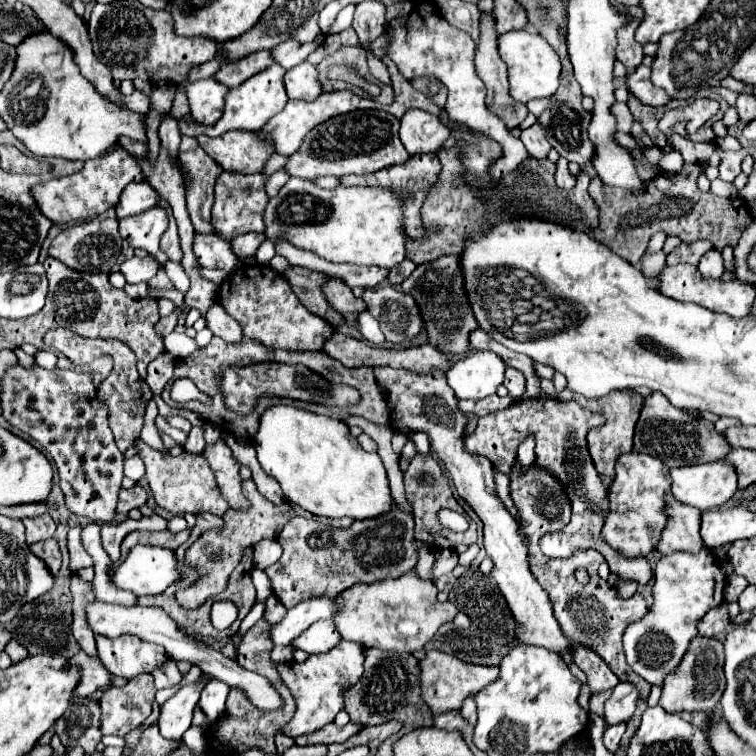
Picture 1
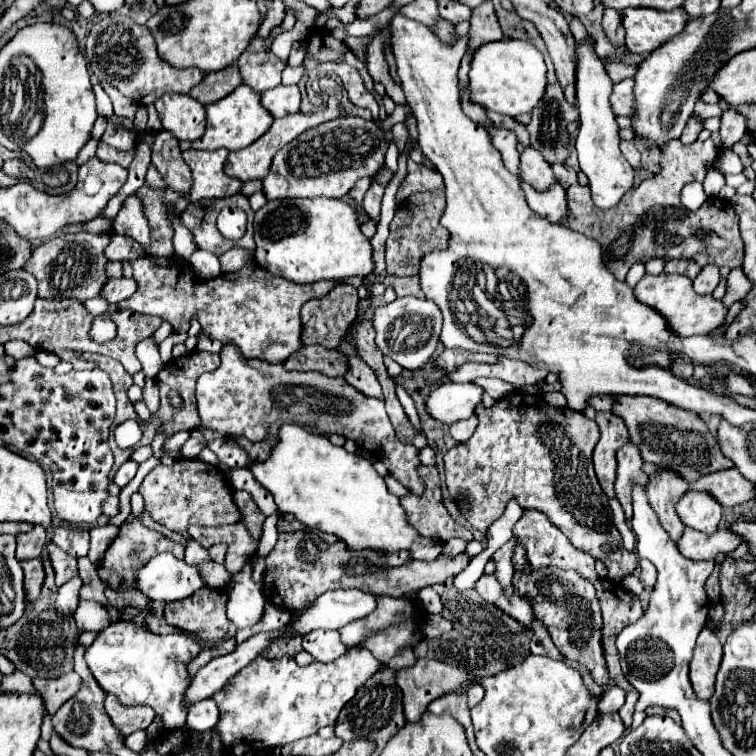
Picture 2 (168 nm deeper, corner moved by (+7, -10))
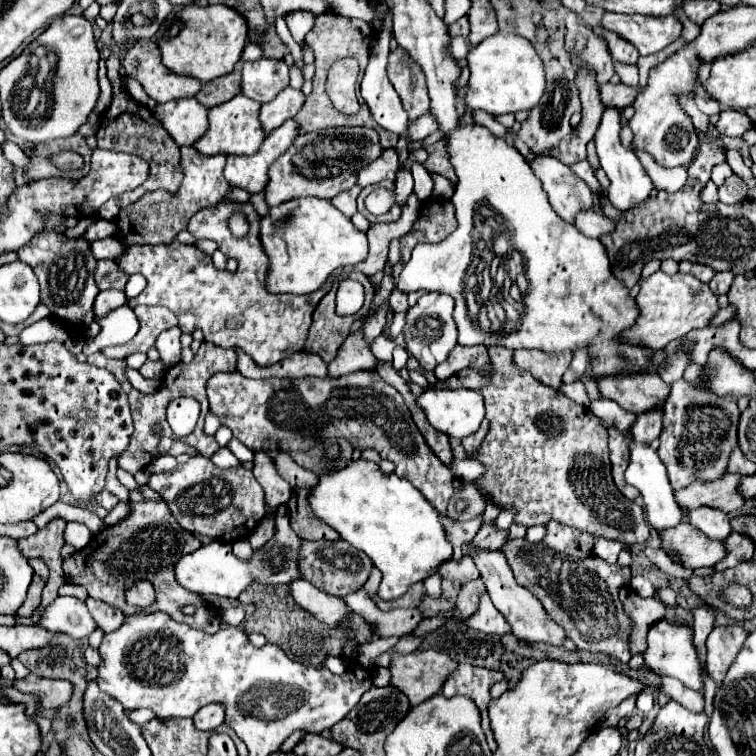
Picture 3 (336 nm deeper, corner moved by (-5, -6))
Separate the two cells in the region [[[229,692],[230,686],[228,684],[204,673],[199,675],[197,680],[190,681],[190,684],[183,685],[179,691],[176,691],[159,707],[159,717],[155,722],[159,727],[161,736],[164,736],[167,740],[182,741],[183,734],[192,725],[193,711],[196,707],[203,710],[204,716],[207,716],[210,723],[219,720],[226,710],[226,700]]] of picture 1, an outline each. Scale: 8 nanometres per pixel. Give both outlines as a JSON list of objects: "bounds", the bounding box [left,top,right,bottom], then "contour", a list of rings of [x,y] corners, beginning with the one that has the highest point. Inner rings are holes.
[{"bounds":[155,673,213,741],"contour":[[[202,673],[197,680],[183,685],[159,707],[159,717],[155,722],[161,736],[167,740],[182,741],[183,734],[192,725],[193,711],[198,707],[201,691],[213,680],[212,676]]]},{"bounds":[198,679,230,723],"contour":[[[214,679],[201,691],[198,708],[203,710],[204,716],[214,723],[223,716],[226,710],[226,700],[230,692],[230,686]]]}]

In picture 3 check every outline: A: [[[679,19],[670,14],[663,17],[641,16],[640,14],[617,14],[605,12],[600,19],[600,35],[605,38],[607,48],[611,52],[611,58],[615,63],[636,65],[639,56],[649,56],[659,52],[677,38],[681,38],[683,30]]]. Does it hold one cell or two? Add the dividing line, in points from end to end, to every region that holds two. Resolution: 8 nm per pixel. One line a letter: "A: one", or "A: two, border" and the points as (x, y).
A: two, border (602, 32), (605, 30), (615, 32), (625, 41), (629, 41), (639, 55)

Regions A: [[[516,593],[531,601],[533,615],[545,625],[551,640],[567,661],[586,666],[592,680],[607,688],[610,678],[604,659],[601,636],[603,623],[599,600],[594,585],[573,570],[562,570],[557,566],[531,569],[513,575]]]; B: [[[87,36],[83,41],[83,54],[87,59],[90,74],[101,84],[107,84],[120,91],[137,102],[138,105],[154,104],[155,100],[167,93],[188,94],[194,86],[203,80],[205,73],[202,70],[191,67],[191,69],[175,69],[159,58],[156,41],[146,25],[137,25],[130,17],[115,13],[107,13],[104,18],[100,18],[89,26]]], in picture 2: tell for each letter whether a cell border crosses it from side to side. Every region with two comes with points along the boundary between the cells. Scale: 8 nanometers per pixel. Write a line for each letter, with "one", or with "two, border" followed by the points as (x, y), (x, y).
A: one
B: one

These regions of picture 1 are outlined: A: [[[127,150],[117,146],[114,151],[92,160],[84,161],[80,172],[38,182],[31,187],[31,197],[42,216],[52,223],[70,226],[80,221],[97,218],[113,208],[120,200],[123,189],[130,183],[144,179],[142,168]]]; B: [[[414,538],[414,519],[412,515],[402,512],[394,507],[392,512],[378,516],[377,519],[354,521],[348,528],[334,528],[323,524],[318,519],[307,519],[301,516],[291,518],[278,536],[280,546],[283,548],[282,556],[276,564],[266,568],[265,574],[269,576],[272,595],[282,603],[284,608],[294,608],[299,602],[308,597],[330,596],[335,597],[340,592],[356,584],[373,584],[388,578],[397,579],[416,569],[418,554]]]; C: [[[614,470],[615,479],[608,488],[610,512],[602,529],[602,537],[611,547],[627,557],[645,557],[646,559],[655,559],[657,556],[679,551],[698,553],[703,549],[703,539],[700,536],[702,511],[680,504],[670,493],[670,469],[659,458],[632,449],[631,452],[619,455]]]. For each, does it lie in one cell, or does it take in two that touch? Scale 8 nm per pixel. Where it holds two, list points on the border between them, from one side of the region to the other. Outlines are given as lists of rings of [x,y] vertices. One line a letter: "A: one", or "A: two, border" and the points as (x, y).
A: one
B: one
C: two, border (669, 493), (663, 497), (662, 511), (666, 523), (655, 546), (657, 555)

